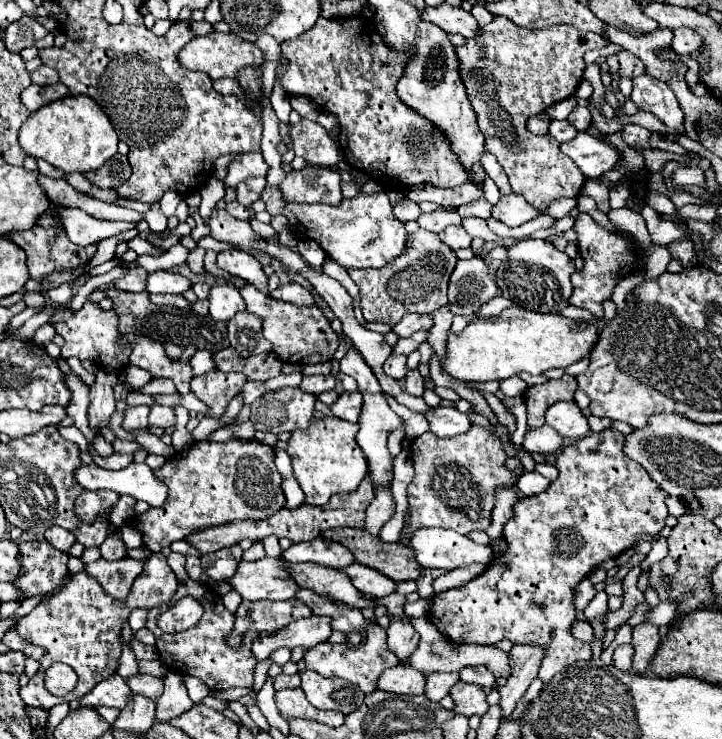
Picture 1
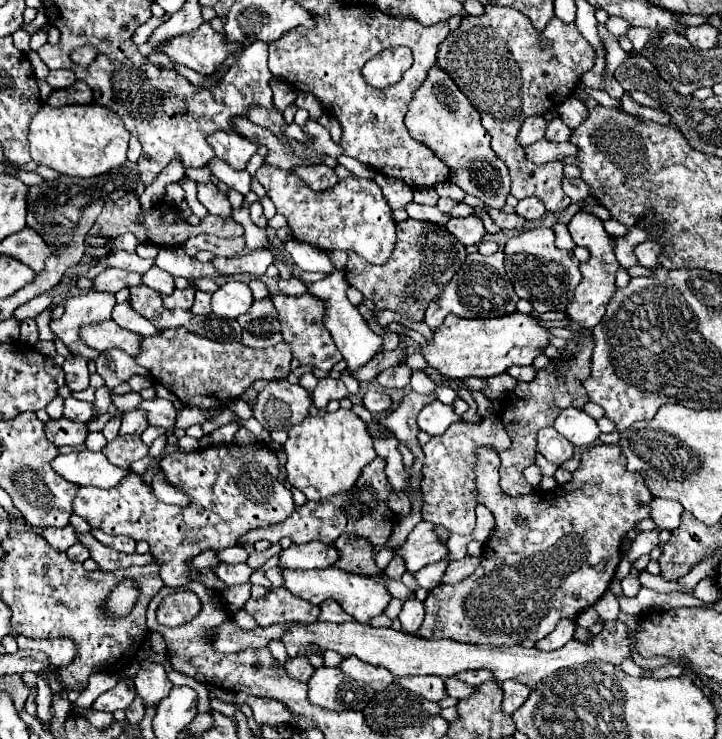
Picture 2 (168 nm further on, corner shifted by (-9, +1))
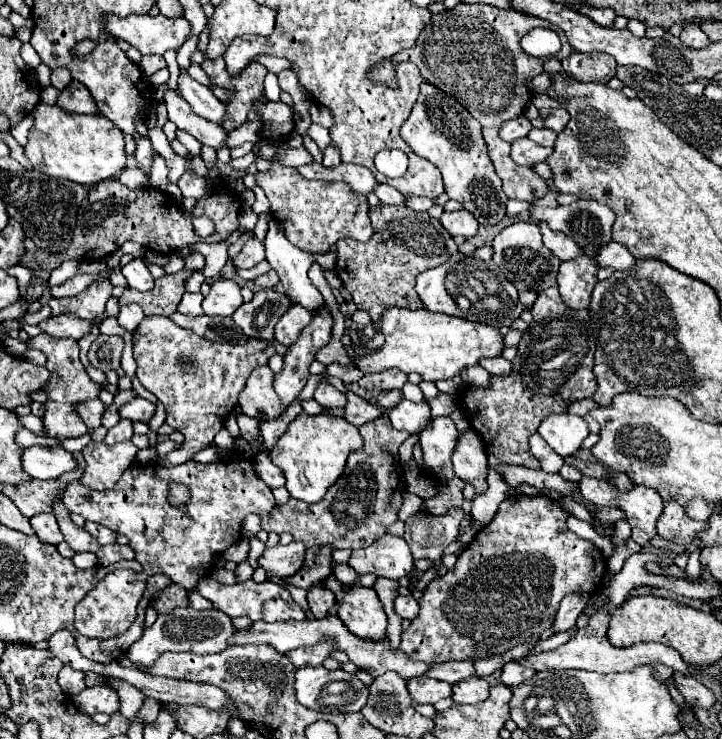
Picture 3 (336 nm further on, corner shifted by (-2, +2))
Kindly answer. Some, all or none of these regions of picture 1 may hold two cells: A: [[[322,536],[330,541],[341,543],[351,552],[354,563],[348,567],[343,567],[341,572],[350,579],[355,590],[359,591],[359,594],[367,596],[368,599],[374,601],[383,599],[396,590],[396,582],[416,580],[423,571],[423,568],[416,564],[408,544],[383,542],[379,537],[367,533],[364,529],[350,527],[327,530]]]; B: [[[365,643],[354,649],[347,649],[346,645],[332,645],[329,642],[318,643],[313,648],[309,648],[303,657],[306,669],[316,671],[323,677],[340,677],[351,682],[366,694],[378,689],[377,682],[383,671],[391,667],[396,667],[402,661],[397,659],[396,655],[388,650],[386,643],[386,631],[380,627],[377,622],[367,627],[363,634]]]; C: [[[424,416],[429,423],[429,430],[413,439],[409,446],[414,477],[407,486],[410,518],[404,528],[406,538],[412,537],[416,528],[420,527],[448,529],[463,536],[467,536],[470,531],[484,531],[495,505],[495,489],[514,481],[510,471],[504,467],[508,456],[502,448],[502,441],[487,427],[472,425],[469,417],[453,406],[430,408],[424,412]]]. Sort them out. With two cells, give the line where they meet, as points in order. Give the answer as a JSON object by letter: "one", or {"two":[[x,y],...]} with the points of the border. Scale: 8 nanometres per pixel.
{"A":{"two":[[354,563],[370,566],[396,581]]},"B":"one","C":{"two":[[472,425],[461,434],[453,436],[439,437],[428,432]]}}

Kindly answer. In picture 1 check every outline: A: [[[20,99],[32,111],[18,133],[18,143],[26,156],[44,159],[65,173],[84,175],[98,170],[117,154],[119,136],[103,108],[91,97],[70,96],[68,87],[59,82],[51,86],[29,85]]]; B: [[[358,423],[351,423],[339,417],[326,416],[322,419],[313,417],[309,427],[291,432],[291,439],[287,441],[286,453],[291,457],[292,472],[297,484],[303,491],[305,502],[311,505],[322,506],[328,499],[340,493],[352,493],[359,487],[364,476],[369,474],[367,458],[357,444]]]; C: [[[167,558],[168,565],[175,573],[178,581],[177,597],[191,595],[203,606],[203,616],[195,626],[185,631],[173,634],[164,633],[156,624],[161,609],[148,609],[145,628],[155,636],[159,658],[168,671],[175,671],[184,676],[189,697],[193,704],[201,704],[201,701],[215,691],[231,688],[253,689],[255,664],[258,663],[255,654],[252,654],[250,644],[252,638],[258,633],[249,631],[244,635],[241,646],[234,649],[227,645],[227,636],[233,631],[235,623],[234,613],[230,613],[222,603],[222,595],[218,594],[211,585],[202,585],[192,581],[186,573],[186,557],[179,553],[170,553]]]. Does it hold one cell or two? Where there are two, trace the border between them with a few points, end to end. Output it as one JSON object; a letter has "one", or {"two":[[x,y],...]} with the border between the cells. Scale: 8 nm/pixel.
{"A":{"two":[[69,96],[67,95],[40,106],[32,112]]},"B":"one","C":{"two":[[184,676],[186,674],[196,676],[212,692]]}}

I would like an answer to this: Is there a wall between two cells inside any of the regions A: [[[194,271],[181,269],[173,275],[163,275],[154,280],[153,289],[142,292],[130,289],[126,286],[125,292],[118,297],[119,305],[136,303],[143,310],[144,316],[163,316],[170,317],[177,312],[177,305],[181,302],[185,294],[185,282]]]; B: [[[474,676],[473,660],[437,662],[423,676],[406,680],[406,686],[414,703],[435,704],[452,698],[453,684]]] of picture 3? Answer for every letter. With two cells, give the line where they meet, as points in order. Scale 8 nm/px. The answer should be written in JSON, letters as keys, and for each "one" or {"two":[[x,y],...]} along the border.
{"A":"one","B":{"two":[[423,676],[445,680],[452,684]]}}

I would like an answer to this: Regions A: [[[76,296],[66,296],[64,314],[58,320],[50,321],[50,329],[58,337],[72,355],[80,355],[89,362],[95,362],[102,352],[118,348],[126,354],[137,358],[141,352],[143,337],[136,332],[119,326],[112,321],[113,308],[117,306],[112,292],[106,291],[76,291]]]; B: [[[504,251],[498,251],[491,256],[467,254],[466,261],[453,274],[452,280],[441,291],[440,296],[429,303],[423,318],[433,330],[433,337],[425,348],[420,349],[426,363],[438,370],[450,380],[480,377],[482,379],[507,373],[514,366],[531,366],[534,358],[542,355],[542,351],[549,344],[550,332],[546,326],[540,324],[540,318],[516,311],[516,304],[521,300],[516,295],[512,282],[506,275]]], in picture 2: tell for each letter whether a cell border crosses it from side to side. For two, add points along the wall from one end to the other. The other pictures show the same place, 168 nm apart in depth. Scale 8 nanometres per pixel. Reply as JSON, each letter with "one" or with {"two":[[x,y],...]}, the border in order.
{"A":{"two":[[111,320],[89,323],[79,330],[79,337],[90,347],[101,352]]},"B":{"two":[[515,312],[505,313],[502,316],[473,318],[461,317],[450,313],[433,330]]}}

